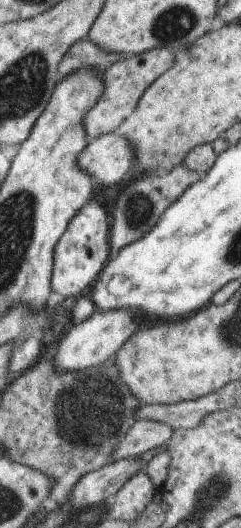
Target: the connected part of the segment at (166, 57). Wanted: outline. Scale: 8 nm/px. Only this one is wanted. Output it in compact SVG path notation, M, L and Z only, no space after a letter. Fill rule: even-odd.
M163 47L163 49L147 51L145 55L137 55L137 57L119 61L113 67L109 67L107 71L103 71L101 73L103 83L105 83L103 95L101 95L99 103L93 107L93 111L89 111L89 115L85 117L85 131L89 135L89 143L105 133L117 131L119 125L123 123L123 119L127 115L131 115L133 111L137 111L137 103L141 97L145 97L149 87L153 87L153 83L157 83L157 79L161 79L161 75L165 75L169 69L173 69L175 63L177 63L177 51Z

